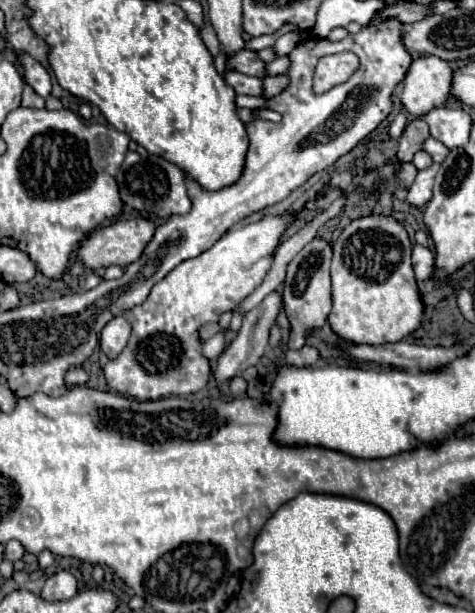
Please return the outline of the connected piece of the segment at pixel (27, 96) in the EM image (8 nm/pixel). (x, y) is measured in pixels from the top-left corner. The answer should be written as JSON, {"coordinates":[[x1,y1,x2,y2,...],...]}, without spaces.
{"coordinates":[[25,85,25,87,23,87,21,105,23,105,23,107,29,107,29,109,43,109,43,107,45,107,45,99,39,97,29,85]]}

